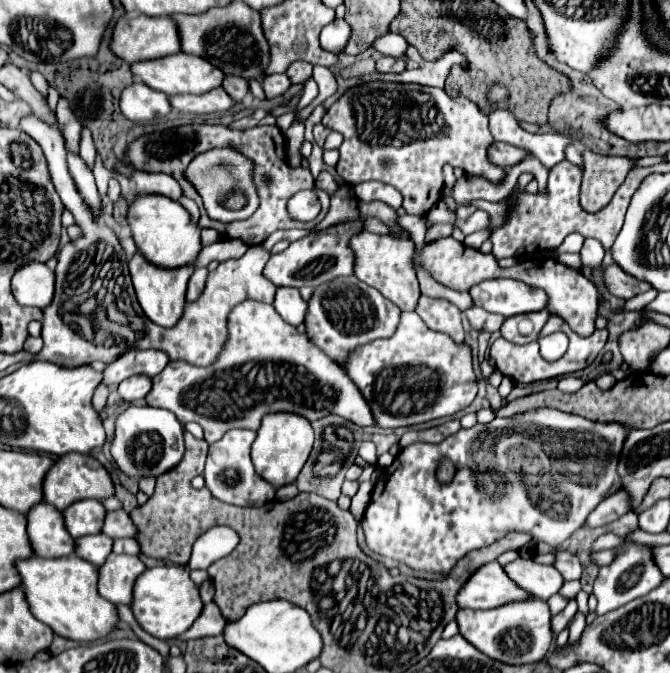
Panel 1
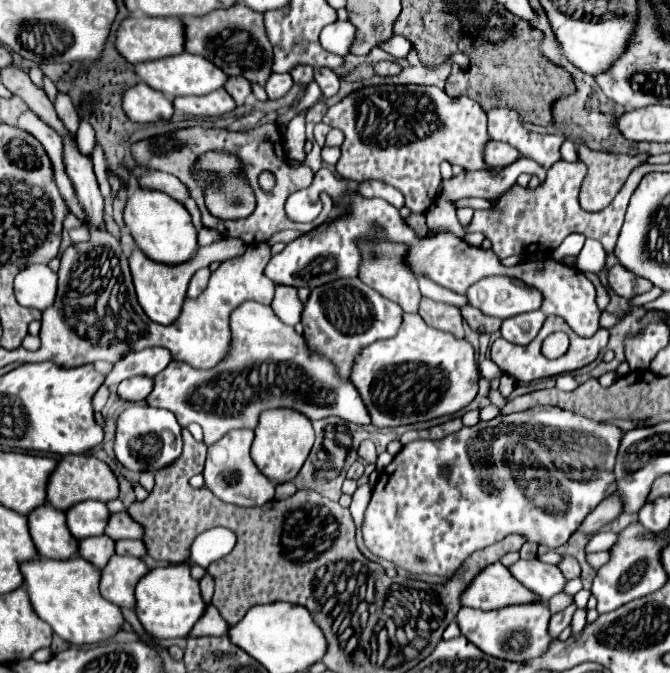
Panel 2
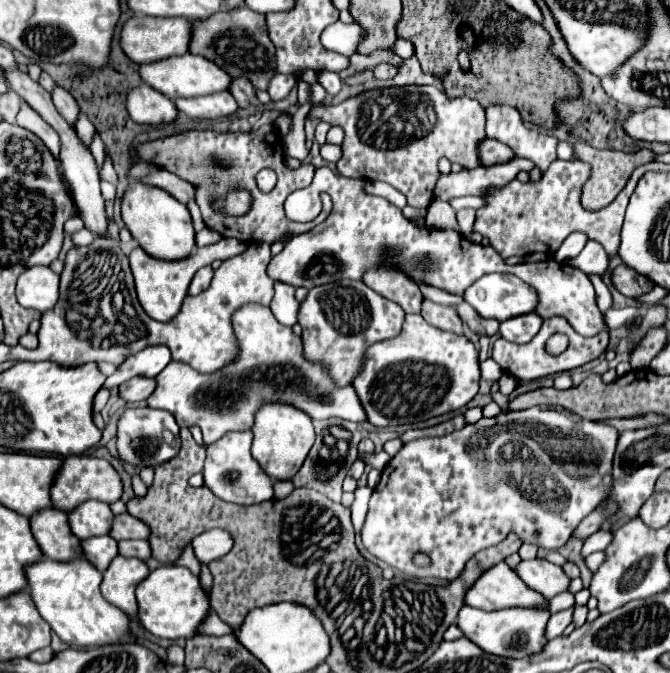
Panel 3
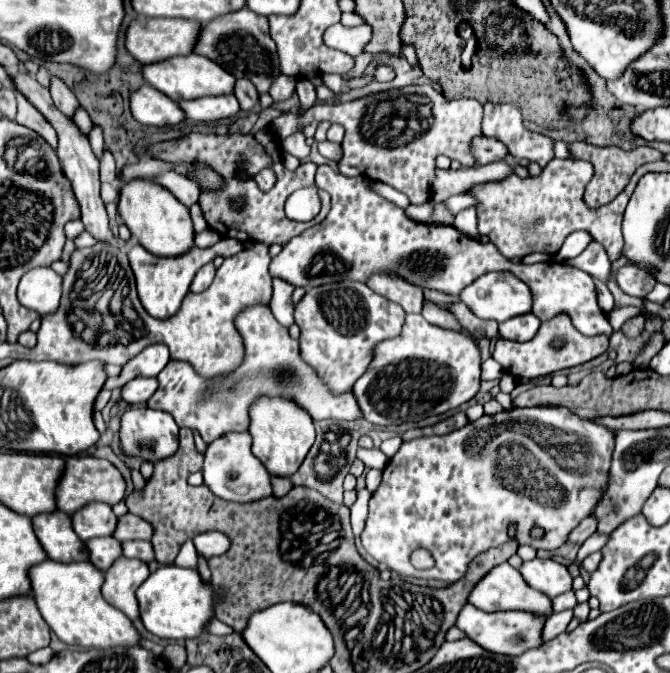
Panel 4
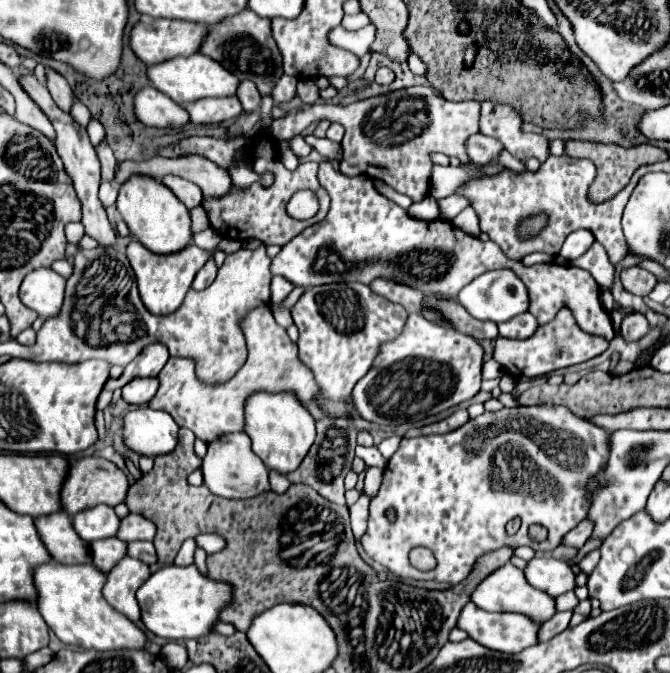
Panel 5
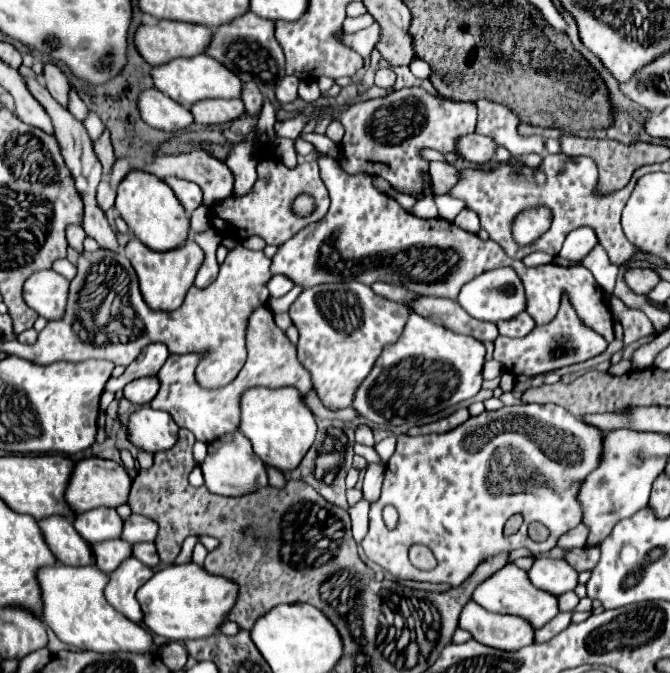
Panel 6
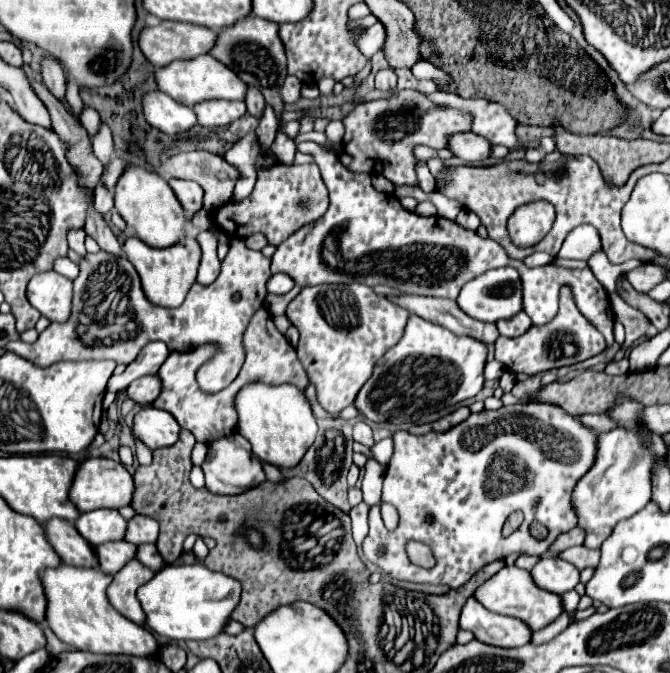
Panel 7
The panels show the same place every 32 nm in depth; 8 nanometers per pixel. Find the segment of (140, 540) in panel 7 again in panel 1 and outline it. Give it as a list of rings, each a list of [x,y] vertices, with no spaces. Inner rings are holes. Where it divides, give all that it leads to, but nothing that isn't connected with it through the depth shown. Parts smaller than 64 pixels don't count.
[[[120,508],[120,510],[106,512],[102,534],[110,536],[114,540],[116,538],[132,538],[132,536],[136,536],[136,528],[132,528],[130,516]]]

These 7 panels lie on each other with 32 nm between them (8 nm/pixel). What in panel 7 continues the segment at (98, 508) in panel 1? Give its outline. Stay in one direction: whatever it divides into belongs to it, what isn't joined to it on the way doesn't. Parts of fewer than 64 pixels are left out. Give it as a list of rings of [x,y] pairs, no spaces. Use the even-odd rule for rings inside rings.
[[[100,508],[100,510],[80,514],[74,526],[92,546],[96,546],[110,540],[122,540],[126,520],[118,514],[118,510]]]

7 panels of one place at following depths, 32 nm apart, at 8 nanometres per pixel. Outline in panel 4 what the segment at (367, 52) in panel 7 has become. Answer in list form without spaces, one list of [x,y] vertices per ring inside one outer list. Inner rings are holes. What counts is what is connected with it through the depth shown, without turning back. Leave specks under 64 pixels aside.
[[[336,24],[336,26],[328,28],[326,34],[324,34],[326,46],[330,46],[334,50],[340,50],[340,52],[344,50],[350,56],[362,54],[364,42],[368,42],[368,40],[370,40],[370,28],[366,28],[366,26],[348,28],[348,26]]]

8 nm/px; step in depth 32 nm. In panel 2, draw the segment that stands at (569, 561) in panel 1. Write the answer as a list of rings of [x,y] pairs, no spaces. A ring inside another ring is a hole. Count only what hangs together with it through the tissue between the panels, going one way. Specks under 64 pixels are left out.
[[[562,556],[562,560],[558,562],[558,568],[560,568],[560,572],[564,574],[566,580],[580,578],[580,564],[578,564],[578,560],[572,558],[572,556]]]

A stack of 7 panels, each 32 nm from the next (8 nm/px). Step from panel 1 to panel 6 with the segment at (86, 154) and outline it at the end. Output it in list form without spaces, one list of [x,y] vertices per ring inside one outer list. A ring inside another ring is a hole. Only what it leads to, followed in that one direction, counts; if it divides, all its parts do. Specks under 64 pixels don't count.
[[[72,88],[72,96],[70,96],[70,106],[68,106],[68,110],[70,110],[70,114],[72,114],[76,120],[80,120],[80,122],[84,122],[86,114],[88,114],[88,108],[82,104],[82,100],[78,98],[78,94],[76,94],[74,88]]]

